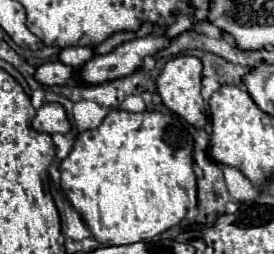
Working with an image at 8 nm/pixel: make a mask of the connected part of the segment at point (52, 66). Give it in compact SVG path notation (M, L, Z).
M47 61L35 69L35 81L41 85L65 85L73 73L75 69L69 65L63 65L59 61Z

